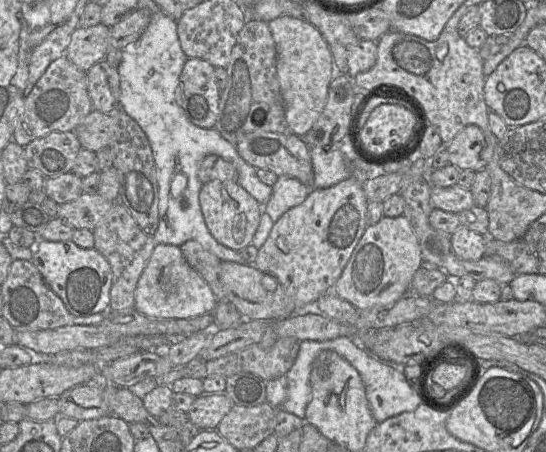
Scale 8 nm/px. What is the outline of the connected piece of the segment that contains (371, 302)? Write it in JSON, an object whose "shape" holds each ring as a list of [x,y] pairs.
{"shape":[[[403,215],[383,216],[376,224],[366,228],[333,289],[340,298],[350,302],[358,310],[388,306],[402,298],[422,264],[418,239],[409,220]]]}

